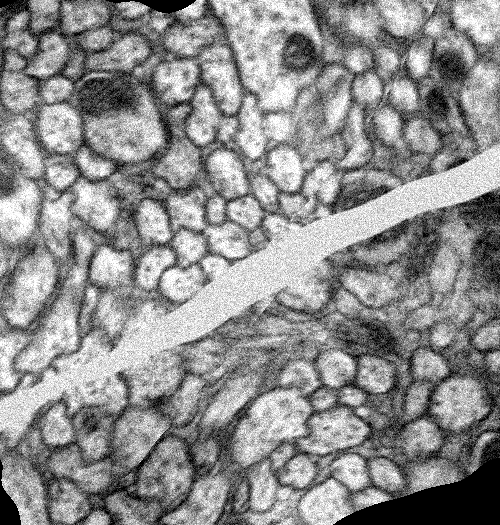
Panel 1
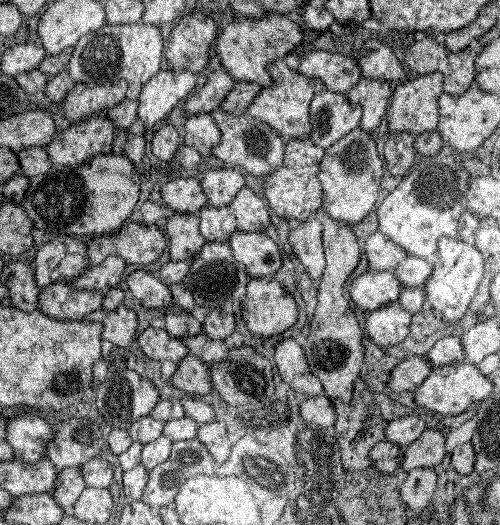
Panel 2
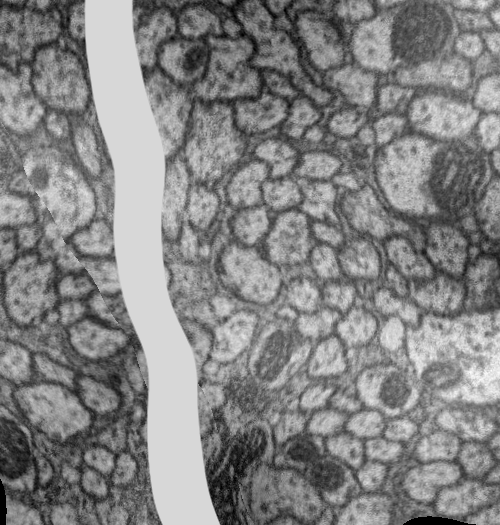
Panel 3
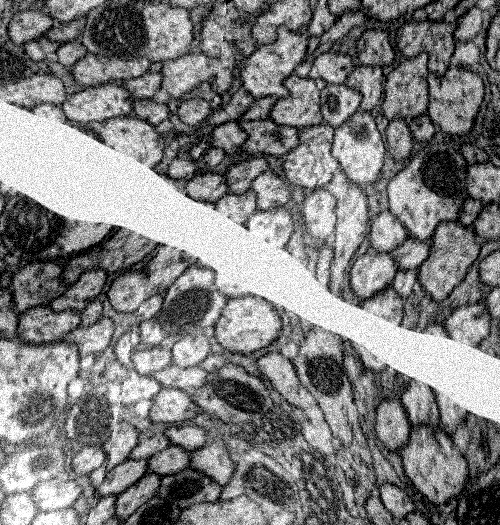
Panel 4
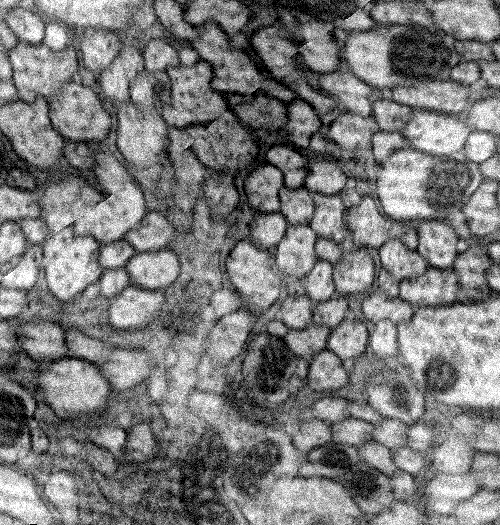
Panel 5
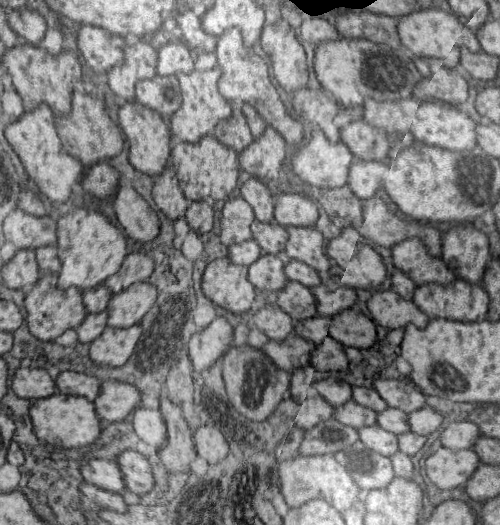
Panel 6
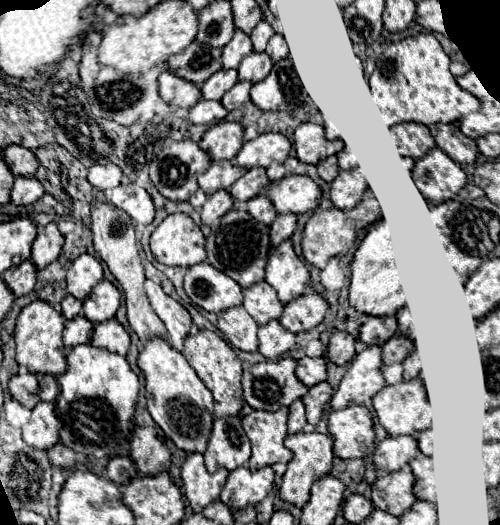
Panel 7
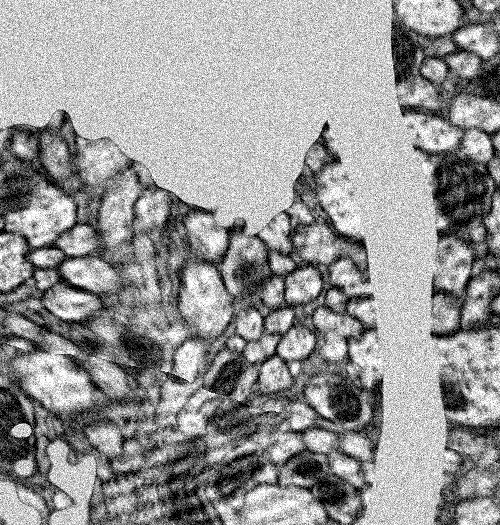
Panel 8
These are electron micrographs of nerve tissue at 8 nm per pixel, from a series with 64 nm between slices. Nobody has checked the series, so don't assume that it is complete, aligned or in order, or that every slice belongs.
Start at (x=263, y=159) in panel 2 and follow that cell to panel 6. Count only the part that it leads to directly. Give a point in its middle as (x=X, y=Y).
(x=237, y=134)

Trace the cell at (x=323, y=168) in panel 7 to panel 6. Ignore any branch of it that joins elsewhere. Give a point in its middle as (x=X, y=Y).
(x=404, y=287)

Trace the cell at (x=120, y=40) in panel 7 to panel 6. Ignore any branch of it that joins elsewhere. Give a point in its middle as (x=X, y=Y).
(x=301, y=480)

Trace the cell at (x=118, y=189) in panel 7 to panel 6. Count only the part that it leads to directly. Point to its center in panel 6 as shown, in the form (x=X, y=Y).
(x=205, y=347)

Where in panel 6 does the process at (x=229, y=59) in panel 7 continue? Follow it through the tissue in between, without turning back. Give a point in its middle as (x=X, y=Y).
(x=381, y=441)

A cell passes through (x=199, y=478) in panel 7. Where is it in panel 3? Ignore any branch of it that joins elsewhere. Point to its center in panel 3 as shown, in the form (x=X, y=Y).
(x=142, y=44)

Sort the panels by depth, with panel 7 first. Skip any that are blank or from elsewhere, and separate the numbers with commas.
7, 2, 4, 8, 3, 5, 1, 6

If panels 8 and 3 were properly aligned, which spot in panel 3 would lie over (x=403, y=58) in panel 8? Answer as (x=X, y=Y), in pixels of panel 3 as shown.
(x=433, y=34)

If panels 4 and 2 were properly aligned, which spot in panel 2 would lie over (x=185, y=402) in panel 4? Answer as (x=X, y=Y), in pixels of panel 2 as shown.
(x=202, y=376)

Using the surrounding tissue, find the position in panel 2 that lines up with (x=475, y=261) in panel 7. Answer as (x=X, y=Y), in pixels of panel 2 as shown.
(x=79, y=170)

